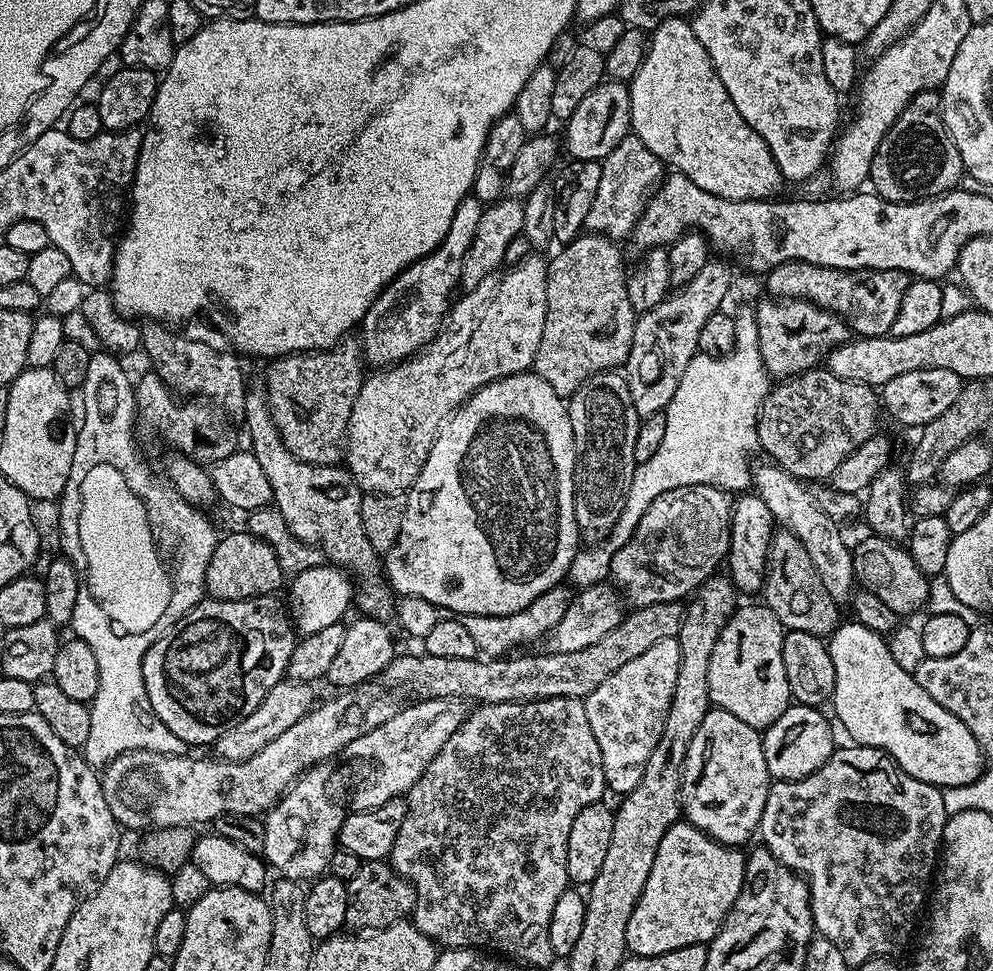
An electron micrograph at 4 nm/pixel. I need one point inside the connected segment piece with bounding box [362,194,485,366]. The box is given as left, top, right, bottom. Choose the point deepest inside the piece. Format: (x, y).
(411, 309)

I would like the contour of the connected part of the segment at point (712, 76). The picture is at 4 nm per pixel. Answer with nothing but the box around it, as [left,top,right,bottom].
[630,16,782,200]

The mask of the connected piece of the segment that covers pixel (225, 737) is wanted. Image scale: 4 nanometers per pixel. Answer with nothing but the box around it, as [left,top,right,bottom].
[215,678,318,762]

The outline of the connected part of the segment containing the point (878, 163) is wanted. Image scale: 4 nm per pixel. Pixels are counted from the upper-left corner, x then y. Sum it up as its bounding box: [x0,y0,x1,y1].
[871,91,965,204]

